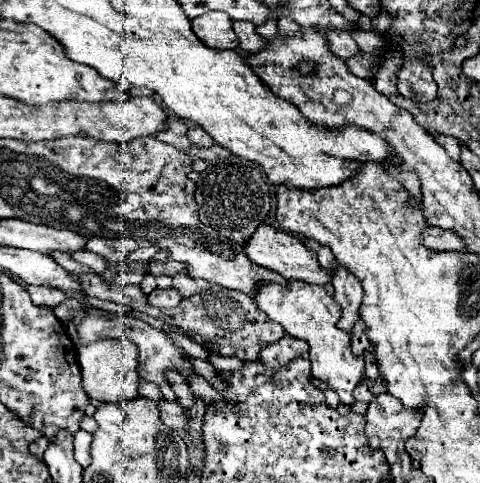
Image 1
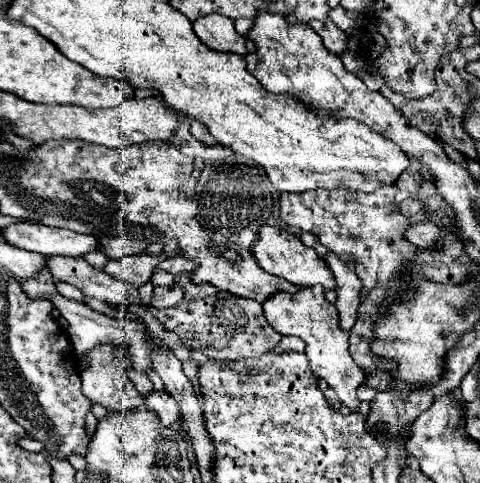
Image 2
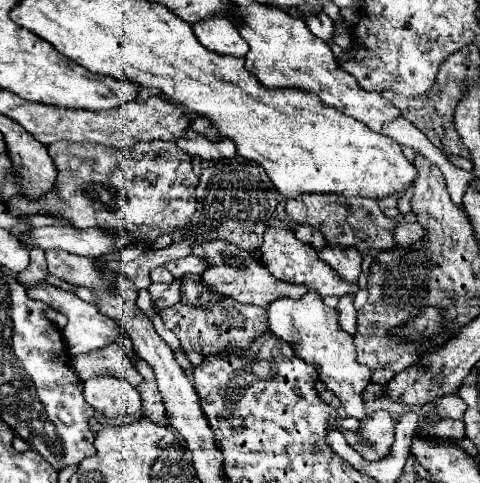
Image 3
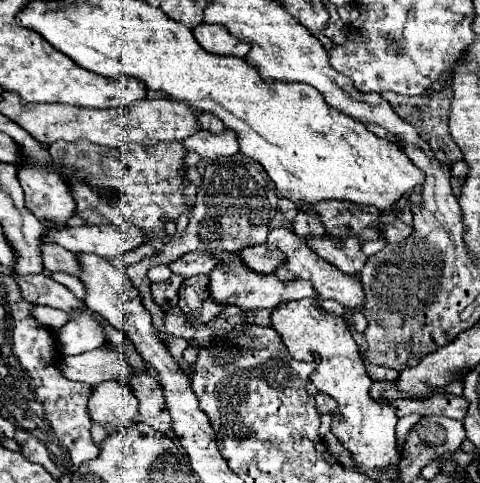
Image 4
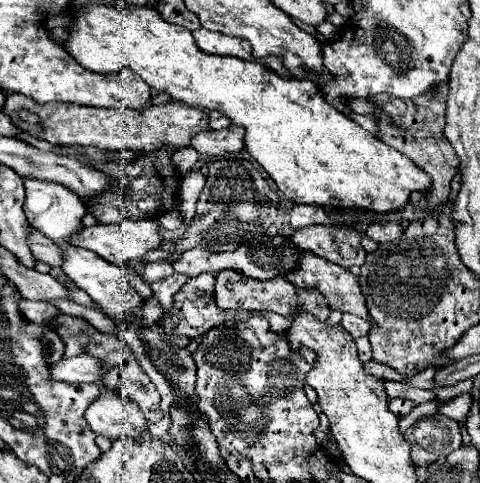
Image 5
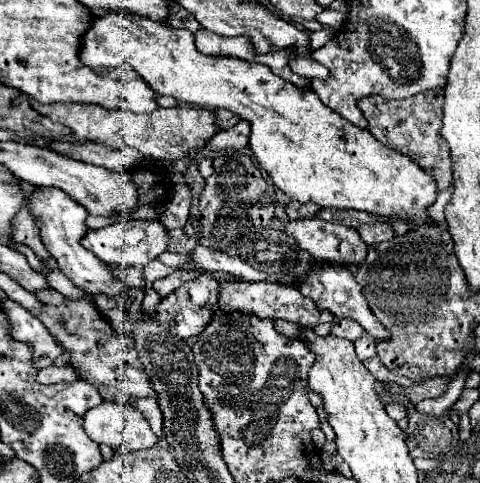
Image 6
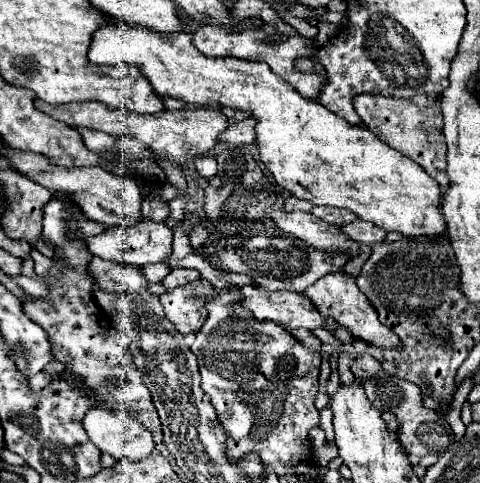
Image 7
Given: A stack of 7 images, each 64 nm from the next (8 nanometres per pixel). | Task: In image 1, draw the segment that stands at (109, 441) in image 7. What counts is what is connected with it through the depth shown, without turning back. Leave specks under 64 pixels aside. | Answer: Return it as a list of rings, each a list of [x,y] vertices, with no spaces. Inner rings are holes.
[[[108,338],[108,340],[96,340],[92,344],[80,344],[76,348],[76,356],[82,370],[82,386],[88,396],[100,402],[126,402],[138,396],[140,386],[140,376],[136,374],[138,352],[132,340]]]

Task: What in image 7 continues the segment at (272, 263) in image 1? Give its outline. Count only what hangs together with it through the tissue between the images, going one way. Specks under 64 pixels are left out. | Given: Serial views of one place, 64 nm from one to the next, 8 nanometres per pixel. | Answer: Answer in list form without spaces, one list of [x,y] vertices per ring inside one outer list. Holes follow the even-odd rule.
[[[336,272],[336,274],[328,274],[322,276],[320,280],[316,280],[316,284],[312,284],[310,288],[304,290],[304,296],[308,296],[314,306],[318,308],[318,312],[326,318],[334,318],[338,324],[346,326],[354,336],[378,346],[378,348],[392,348],[392,346],[400,346],[400,338],[378,320],[376,310],[372,308],[372,304],[368,302],[368,298],[360,292],[358,284],[354,282],[354,278],[346,272]]]

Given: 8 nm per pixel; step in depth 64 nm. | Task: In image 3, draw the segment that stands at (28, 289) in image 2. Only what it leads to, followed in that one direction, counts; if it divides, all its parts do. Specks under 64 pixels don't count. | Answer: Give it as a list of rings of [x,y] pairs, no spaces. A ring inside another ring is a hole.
[[[28,248],[28,252],[30,252],[30,258],[32,258],[32,264],[26,268],[26,272],[18,274],[18,280],[24,288],[36,288],[36,286],[46,282],[48,268],[44,264],[44,252],[42,250]]]

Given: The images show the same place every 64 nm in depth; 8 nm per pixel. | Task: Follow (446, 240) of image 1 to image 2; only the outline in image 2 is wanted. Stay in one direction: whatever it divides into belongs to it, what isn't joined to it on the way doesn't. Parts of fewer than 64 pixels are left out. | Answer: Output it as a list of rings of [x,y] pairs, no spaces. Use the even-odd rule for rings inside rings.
[[[432,222],[426,224],[416,224],[406,232],[406,238],[420,248],[432,248],[432,244],[436,244],[436,240],[440,240],[440,228]]]

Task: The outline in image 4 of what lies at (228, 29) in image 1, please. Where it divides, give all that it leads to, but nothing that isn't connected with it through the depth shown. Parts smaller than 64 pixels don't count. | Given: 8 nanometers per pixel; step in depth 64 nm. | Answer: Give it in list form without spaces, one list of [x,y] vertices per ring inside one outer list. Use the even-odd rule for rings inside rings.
[[[200,23],[194,28],[194,38],[198,44],[212,54],[240,56],[248,54],[248,44],[232,36],[222,25]]]

